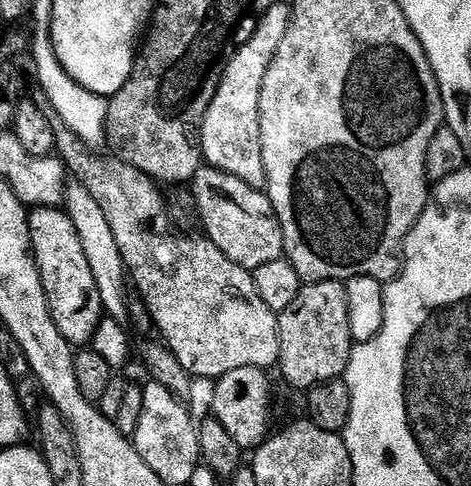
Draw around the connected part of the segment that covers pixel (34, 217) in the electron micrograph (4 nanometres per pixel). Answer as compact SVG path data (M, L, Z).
M35 207L29 213L28 220L33 252L38 271L41 274L41 282L44 284L45 295L48 296L49 311L52 312L52 318L56 321L56 326L60 329L61 335L70 342L71 346L75 348L87 347L93 341L104 311L98 285L88 265L88 258L84 254L79 233L76 232L75 225L72 224L69 214L59 207Z

